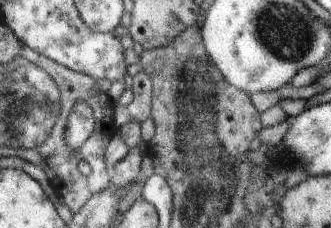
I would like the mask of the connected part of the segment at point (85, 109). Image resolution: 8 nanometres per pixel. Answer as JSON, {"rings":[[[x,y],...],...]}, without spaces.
{"rings":[[[83,101],[77,102],[76,109],[65,116],[69,120],[66,125],[67,131],[64,132],[64,138],[68,141],[68,145],[72,145],[74,149],[80,149],[96,131],[95,111],[86,101]]]}

